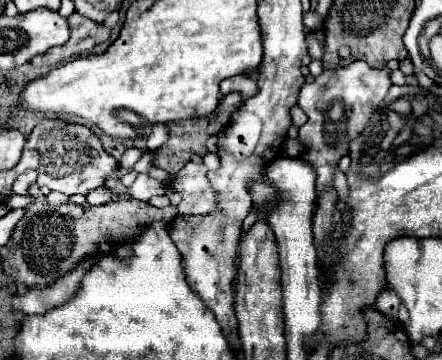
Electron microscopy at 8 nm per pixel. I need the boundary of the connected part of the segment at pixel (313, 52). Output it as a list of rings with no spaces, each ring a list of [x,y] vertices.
[[[313,33],[307,35],[307,47],[309,47],[309,55],[311,55],[313,59],[321,59],[323,53],[325,53],[325,49],[321,47],[321,43],[315,39]]]

